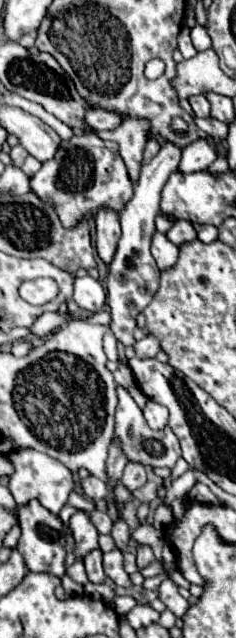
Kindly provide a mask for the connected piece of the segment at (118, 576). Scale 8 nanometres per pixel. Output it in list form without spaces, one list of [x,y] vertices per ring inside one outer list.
[[[115,549],[115,551],[109,551],[109,553],[103,553],[103,569],[105,569],[105,575],[109,579],[113,579],[117,585],[131,587],[131,579],[123,571],[123,553],[121,551]]]

